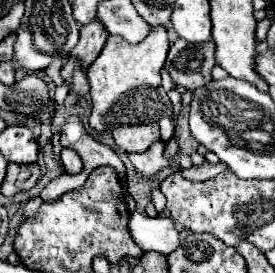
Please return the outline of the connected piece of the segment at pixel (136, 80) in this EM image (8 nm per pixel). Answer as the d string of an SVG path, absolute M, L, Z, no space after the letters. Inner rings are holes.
M163 26L151 28L151 34L139 44L129 44L121 36L109 36L103 52L87 68L93 102L89 124L95 132L101 134L113 126L149 124L173 116L173 104L161 86L161 68L165 64L167 52L169 36L167 28Z

